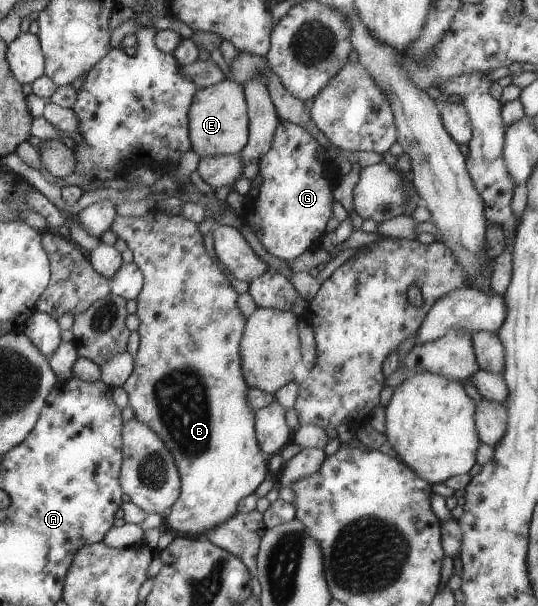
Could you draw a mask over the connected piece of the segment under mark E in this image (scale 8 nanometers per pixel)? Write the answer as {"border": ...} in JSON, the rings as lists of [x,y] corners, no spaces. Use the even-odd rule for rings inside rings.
{"border":[[[223,80],[198,89],[188,110],[188,138],[191,151],[198,157],[239,154],[246,145],[248,135],[248,108],[241,84]]]}

